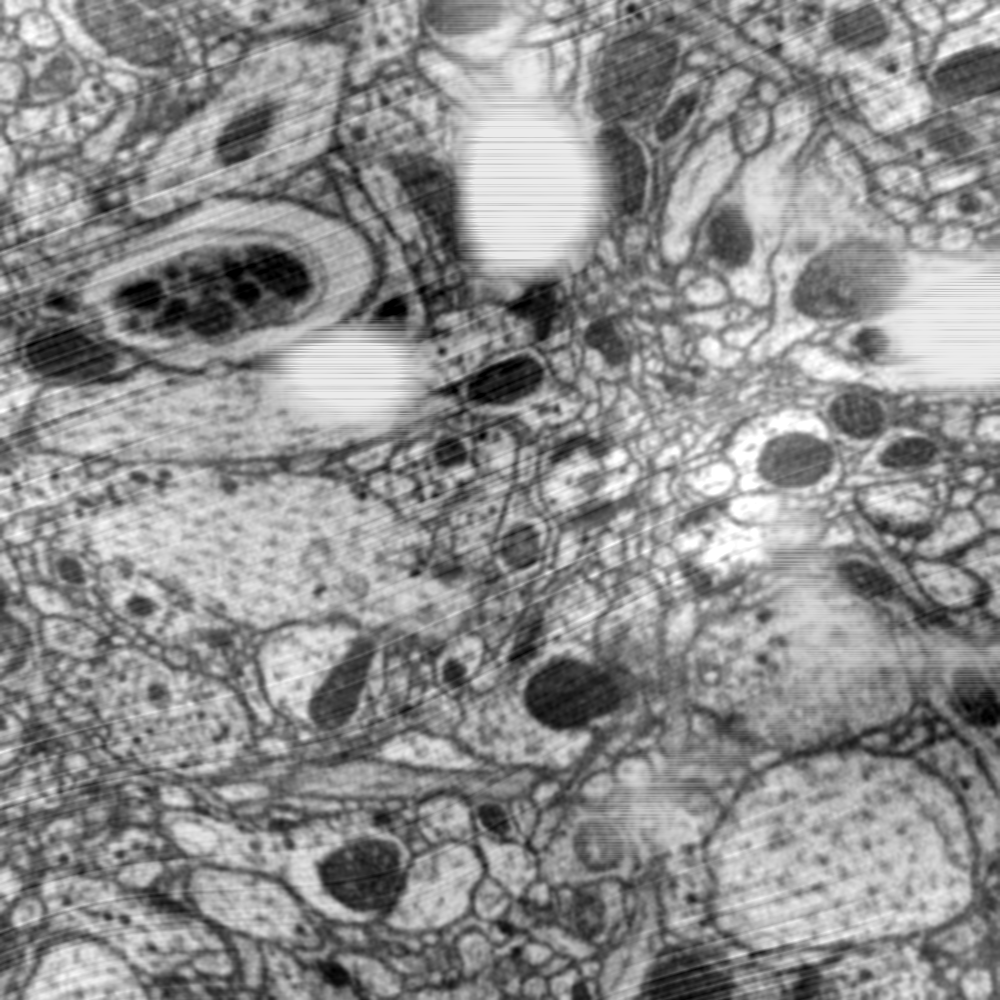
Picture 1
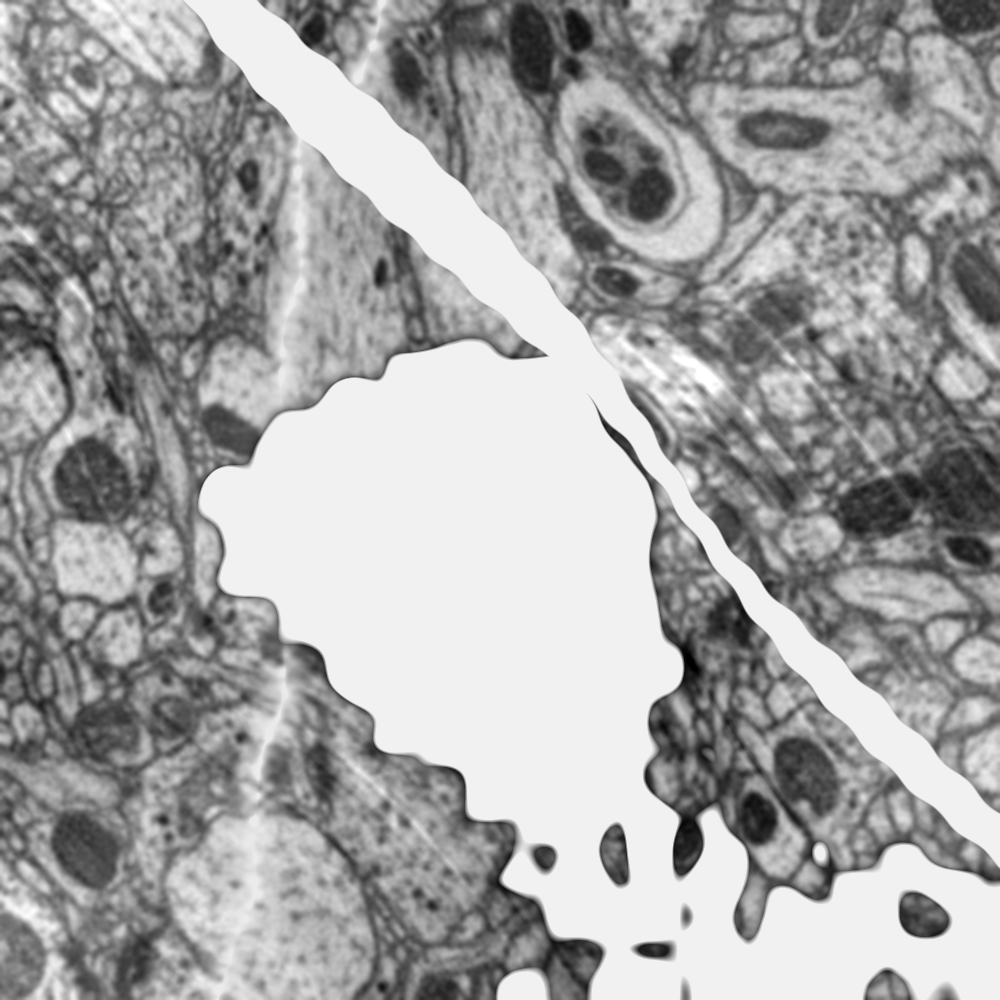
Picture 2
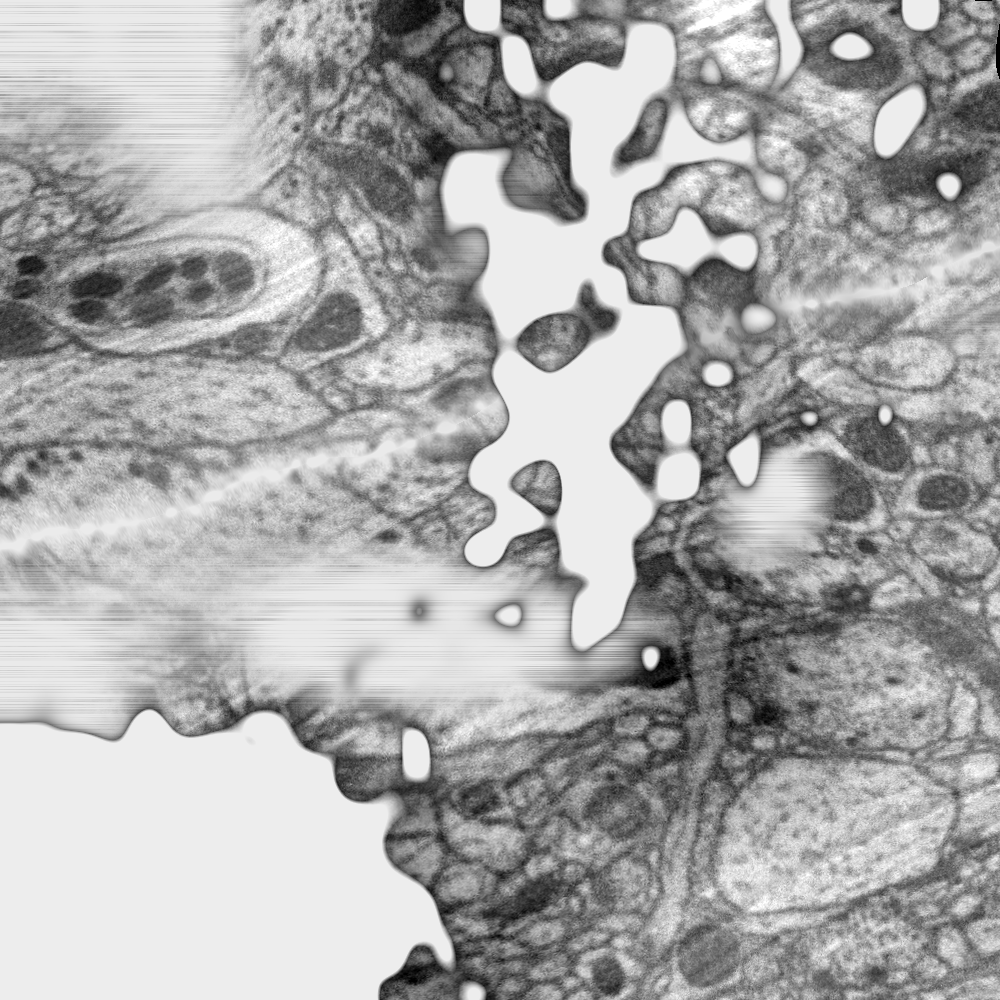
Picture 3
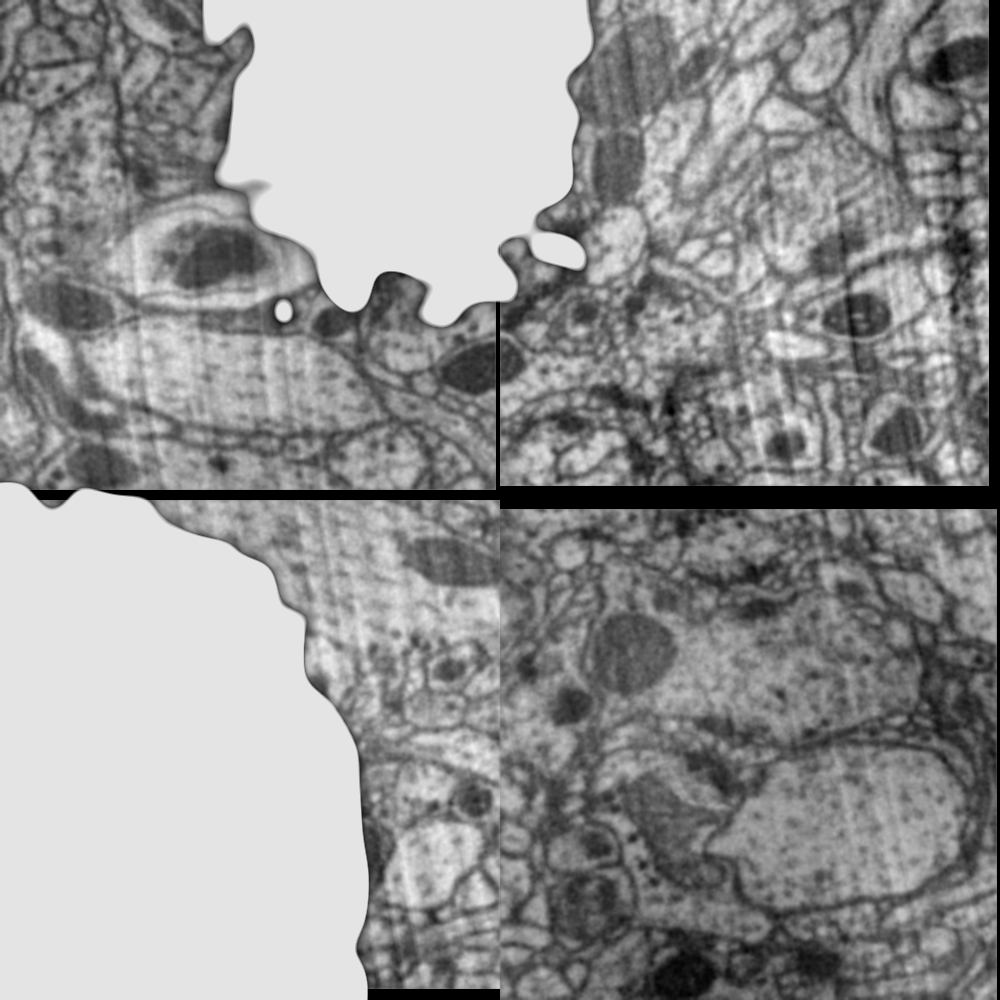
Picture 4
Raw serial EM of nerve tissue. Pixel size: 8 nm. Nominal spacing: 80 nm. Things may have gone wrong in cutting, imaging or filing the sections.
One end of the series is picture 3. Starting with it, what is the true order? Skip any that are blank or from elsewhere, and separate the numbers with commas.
3, 1, 2, 4

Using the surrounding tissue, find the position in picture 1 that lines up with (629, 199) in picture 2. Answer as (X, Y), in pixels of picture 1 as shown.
(272, 298)

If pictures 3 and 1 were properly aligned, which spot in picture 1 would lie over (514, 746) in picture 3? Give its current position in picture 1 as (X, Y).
(520, 774)

